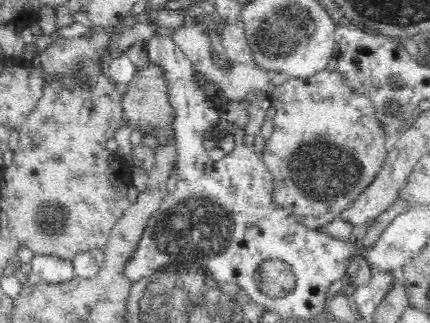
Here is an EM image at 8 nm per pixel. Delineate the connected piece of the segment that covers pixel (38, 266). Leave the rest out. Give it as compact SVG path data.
M35 254L31 261L31 272L41 278L43 283L61 284L68 283L75 277L72 261Z

